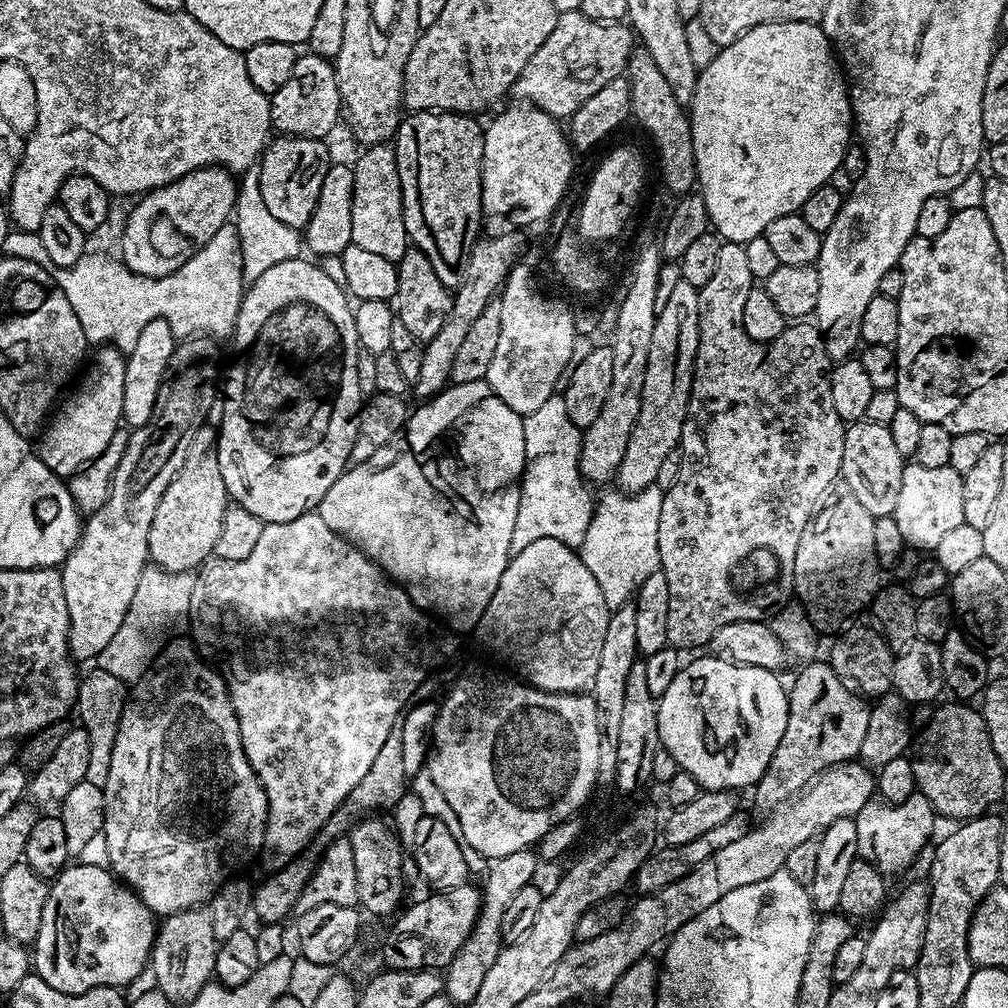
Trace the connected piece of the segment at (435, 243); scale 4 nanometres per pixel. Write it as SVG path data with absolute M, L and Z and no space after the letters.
M417 112L405 115L401 119L394 137L408 239L419 252L426 254L426 258L430 258L430 266L434 266L434 274L438 274L438 279L449 290L459 288L466 278L468 259L481 235L482 186L480 185L480 171L482 170L482 154L484 153L484 128L476 120L479 119L468 114Z

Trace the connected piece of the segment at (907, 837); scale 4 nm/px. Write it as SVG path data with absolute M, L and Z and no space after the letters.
M918 790L913 792L906 802L901 804L885 804L879 798L873 798L862 806L854 817L858 832L858 852L865 860L869 860L879 872L904 872L916 860L916 855L928 844L932 831L936 828L938 813Z

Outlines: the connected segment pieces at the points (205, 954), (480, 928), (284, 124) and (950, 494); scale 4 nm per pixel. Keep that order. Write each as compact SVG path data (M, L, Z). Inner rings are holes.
M207 907L187 908L184 912L174 912L163 917L156 941L152 944L151 955L151 959L158 962L158 991L173 1006L187 1006L213 979L217 947L218 942L214 938L214 926L210 926Z
M532 848L514 850L514 854L489 860L488 871L482 876L484 886L482 885L480 913L476 925L443 973L444 992L456 1005L467 1006L470 1003L474 994L478 994L486 973L490 971L490 966L494 966L494 958L498 958L502 947L500 938L502 914L506 914L506 906L510 906L514 894L518 894L522 886L531 884L537 879L536 864L538 865L538 856Z
M305 51L297 55L290 79L269 99L273 129L282 136L324 140L342 120L342 105L335 63L329 57Z
M915 462L904 465L902 490L898 490L898 506L894 513L905 545L917 550L935 550L938 541L949 530L964 523L962 514L963 475L948 466L922 466Z

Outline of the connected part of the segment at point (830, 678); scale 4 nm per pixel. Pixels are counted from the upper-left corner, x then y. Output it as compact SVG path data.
M808 662L796 676L788 692L788 717L782 742L770 758L770 766L754 785L756 804L764 810L775 810L800 795L820 773L835 764L855 761L860 754L866 726L870 726L870 704L840 679L827 662Z

